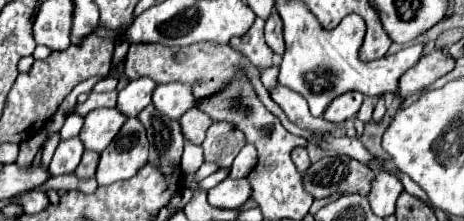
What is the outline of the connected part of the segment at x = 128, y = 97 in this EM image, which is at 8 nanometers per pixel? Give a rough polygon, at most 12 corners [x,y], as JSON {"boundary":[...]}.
{"boundary":[[150,77],[130,81],[118,93],[116,109],[126,117],[150,105]]}

